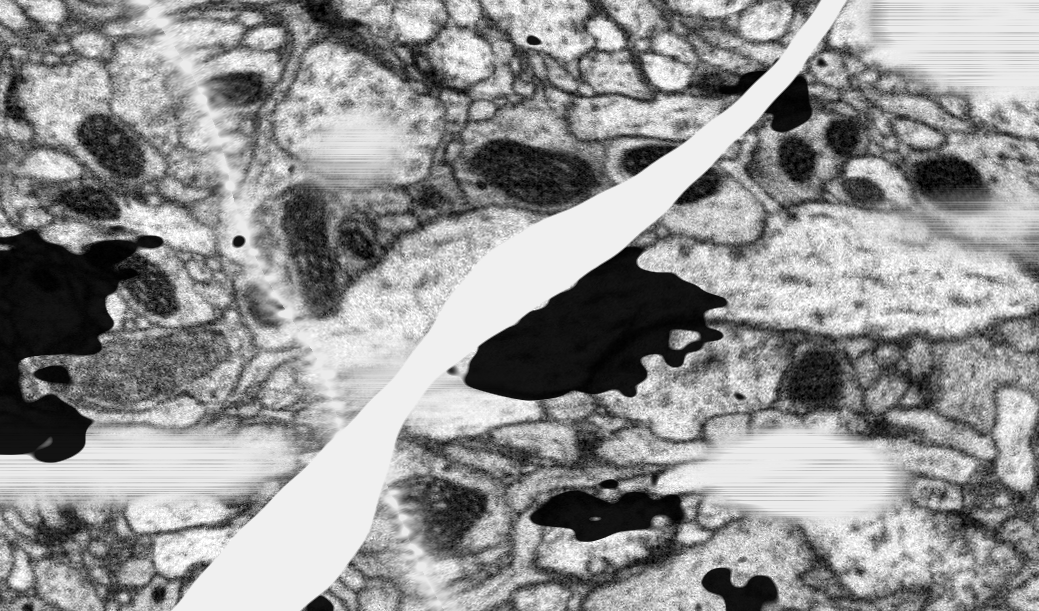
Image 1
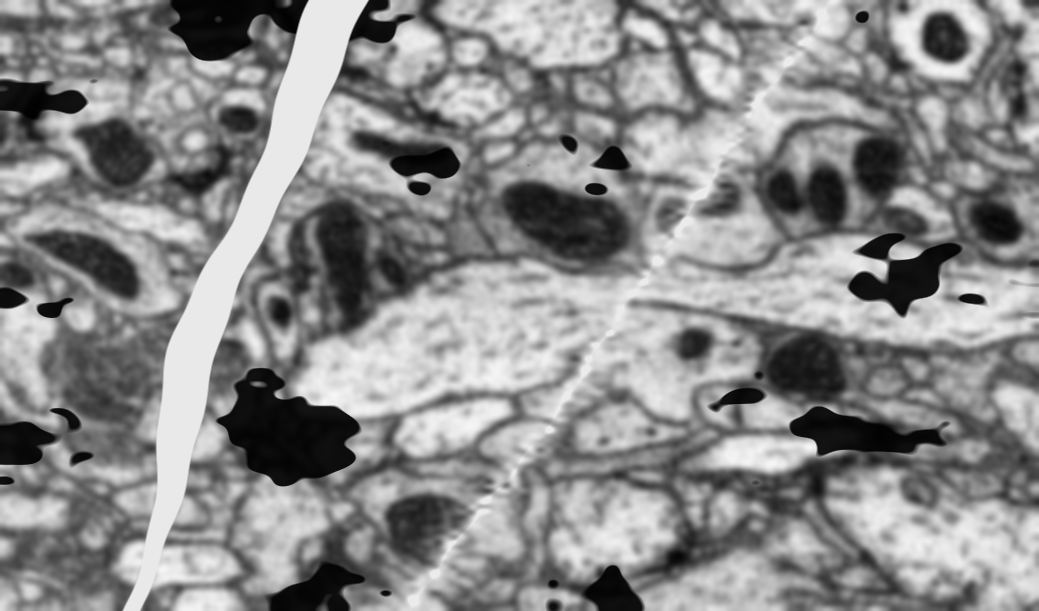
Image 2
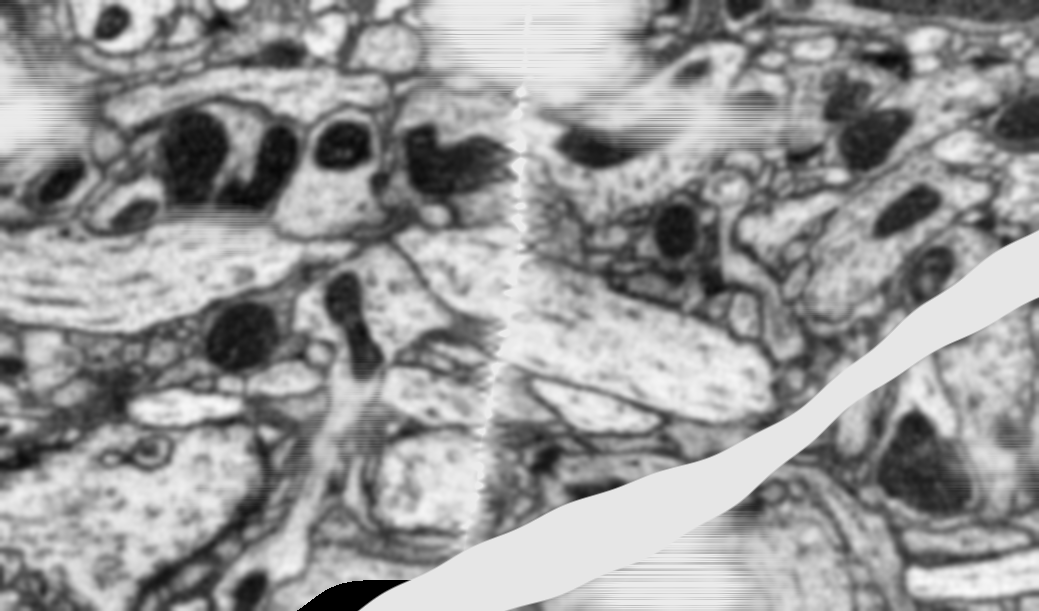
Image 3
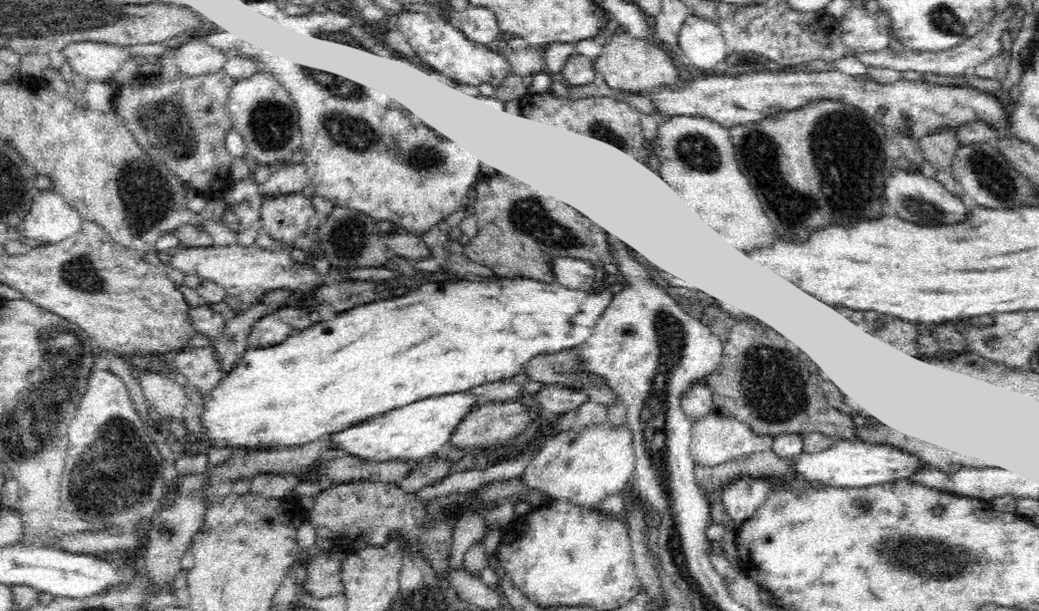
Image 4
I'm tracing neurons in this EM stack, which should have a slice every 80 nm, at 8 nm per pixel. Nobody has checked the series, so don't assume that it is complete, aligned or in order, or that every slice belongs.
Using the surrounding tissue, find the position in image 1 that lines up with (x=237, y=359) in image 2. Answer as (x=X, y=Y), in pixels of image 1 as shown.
(x=220, y=345)

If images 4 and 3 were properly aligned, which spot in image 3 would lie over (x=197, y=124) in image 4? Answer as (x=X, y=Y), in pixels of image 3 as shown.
(x=821, y=98)

